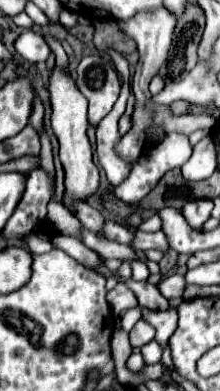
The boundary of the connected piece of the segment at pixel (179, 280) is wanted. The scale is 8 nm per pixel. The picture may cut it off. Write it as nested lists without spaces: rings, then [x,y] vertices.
[[[169,275],[161,279],[159,291],[165,299],[181,299],[185,291],[185,277],[183,275]]]

